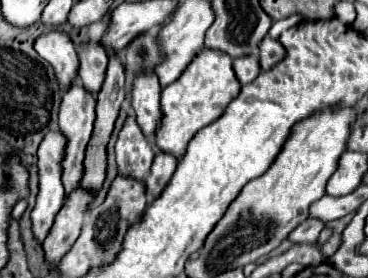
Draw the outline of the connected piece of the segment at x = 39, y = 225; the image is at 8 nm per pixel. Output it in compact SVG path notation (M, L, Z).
M48 131L38 147L38 169L40 169L40 193L36 207L32 211L34 235L44 241L56 213L64 205L64 185L62 185L62 161L66 151L66 137L60 131Z

